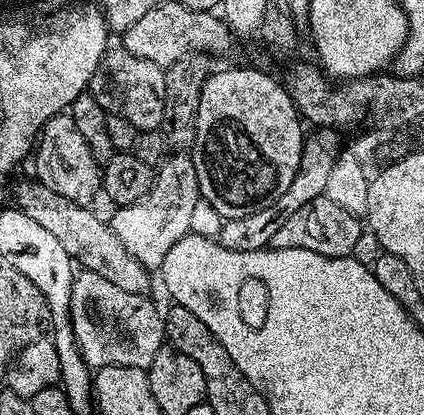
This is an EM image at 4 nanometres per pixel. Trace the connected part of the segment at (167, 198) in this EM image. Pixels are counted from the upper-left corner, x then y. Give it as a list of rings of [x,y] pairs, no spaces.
[[[173,152],[170,153],[169,163],[162,165],[156,171],[153,179],[153,187],[138,202],[132,202],[126,206],[118,206],[112,212],[111,225],[115,236],[119,236],[119,240],[123,244],[123,248],[131,256],[135,256],[135,260],[139,260],[139,264],[143,264],[145,269],[153,272],[163,264],[163,256],[167,256],[167,252],[171,252],[171,248],[179,240],[183,240],[183,236],[190,233],[194,229],[193,218],[197,204],[201,202],[201,189],[198,186],[198,173],[195,172],[192,153],[189,152]]]

